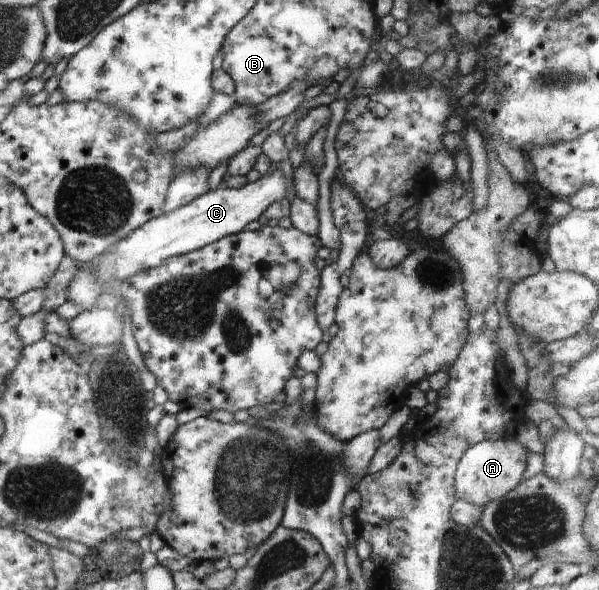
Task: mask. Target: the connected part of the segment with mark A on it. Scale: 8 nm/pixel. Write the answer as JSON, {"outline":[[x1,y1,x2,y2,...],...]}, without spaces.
{"outline":[[515,438,496,442,482,440,470,446,457,464,454,476,454,494,457,499,450,508,450,518,460,526,472,528,480,525,480,517,486,504,502,498,518,486,526,470,526,456,528,451]]}

